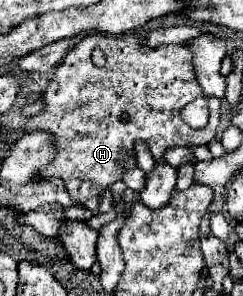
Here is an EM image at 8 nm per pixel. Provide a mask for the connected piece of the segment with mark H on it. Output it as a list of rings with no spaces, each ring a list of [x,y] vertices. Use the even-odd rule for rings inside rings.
[[[126,33],[126,35],[88,35],[84,37],[56,67],[54,77],[50,79],[46,91],[44,91],[44,113],[38,113],[36,117],[28,117],[24,131],[38,131],[44,129],[50,133],[50,137],[56,143],[56,157],[52,159],[42,173],[34,177],[34,181],[40,179],[52,179],[60,177],[62,181],[82,181],[82,183],[64,183],[68,195],[74,203],[84,205],[86,209],[94,211],[98,209],[98,195],[102,189],[112,187],[114,181],[122,179],[124,171],[134,167],[136,155],[134,155],[134,143],[138,139],[144,139],[150,147],[156,161],[162,159],[164,151],[176,145],[206,145],[212,137],[216,137],[218,117],[220,117],[220,99],[208,97],[210,101],[210,121],[204,129],[190,129],[180,117],[180,111],[184,105],[192,103],[194,99],[202,97],[202,89],[194,77],[194,65],[192,65],[192,53],[186,45],[162,45],[158,49],[152,49],[144,41],[144,33]],[[94,49],[102,49],[106,55],[106,65],[98,67],[92,63],[90,53]],[[128,113],[128,121],[122,121],[120,115]]]

